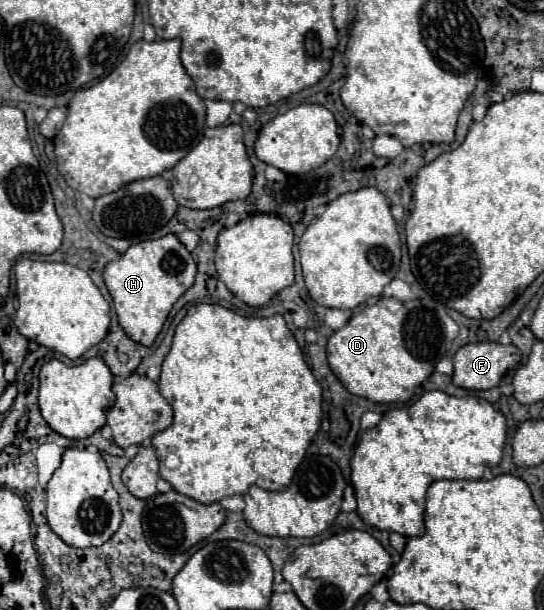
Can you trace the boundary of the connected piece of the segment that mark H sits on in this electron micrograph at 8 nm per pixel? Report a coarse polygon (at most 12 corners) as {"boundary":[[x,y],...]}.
{"boundary":[[168,234],[106,264],[124,332],[150,346],[196,262]]}

